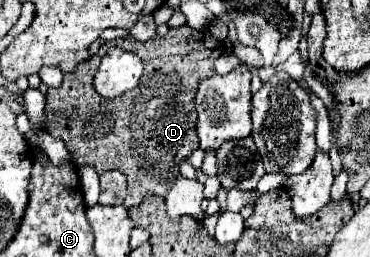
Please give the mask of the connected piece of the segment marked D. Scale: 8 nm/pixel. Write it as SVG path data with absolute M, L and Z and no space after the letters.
M183 25L181 29L169 29L169 33L165 37L155 35L151 41L145 41L145 43L123 38L115 39L114 43L127 51L143 55L145 71L143 71L141 83L135 89L131 89L115 99L101 97L91 87L93 71L95 71L97 59L99 59L99 55L95 55L95 57L87 59L85 63L79 63L73 73L67 73L63 77L63 85L59 89L47 91L47 103L45 103L47 125L45 125L45 129L53 137L59 137L65 141L77 167L83 167L83 165L95 167L97 175L101 175L101 171L111 171L111 169L119 169L121 173L125 173L128 194L123 205L129 209L133 205L141 203L149 195L165 197L169 187L173 185L173 179L177 179L177 175L179 175L179 163L183 159L187 159L193 153L193 149L199 147L197 133L195 133L197 113L193 107L193 99L195 99L199 81L215 75L213 61L223 53L223 49L221 49L219 41L211 39L207 29L191 31L191 27L187 27L187 25Z

